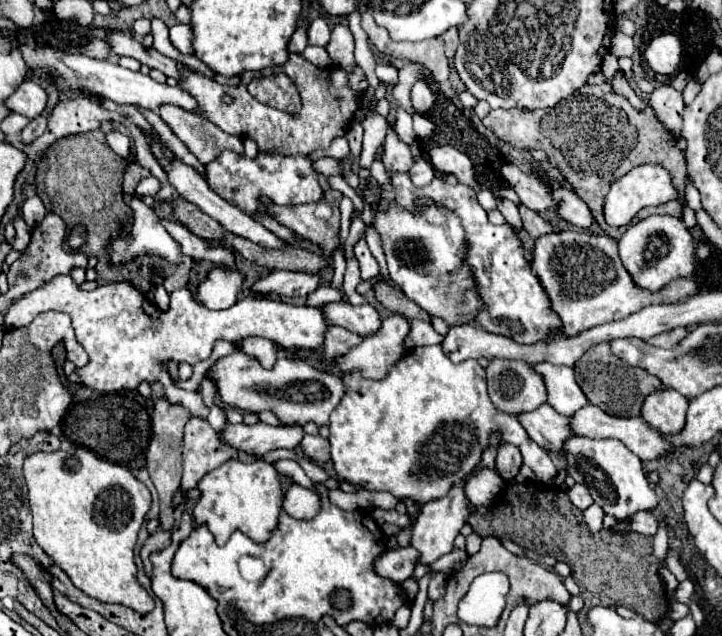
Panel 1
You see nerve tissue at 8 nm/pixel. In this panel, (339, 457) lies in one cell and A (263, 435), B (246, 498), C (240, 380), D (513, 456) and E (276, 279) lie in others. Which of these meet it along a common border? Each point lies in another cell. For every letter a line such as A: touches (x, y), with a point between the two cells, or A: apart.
A: apart
B: apart
C: touches (339, 400)
D: touches (515, 447)
E: apart

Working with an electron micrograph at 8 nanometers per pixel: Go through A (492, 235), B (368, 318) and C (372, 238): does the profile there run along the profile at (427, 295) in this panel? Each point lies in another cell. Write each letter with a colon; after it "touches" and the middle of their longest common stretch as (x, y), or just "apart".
A: touches (466, 247)
B: apart
C: touches (382, 249)

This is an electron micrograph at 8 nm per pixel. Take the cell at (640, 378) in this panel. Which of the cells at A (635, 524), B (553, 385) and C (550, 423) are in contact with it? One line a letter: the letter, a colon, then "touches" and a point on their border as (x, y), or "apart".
A: apart
B: touches (579, 385)
C: apart

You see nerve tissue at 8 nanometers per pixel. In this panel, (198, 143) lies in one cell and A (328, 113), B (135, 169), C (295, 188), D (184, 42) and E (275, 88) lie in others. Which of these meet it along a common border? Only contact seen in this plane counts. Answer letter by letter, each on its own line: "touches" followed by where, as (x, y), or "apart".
A: touches (217, 126)
B: apart
C: touches (221, 152)
D: apart
E: apart

